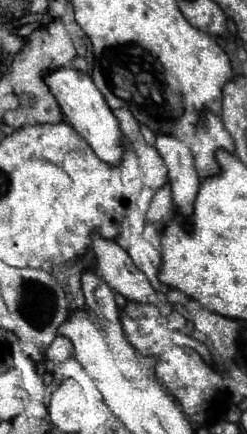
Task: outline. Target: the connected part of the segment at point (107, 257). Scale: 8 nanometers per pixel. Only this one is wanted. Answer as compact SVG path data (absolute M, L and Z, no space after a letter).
M93 234L91 238L96 274L111 286L111 290L123 294L127 300L147 302L153 288L147 276L133 264L131 256L117 244L117 240L105 240L99 234Z

